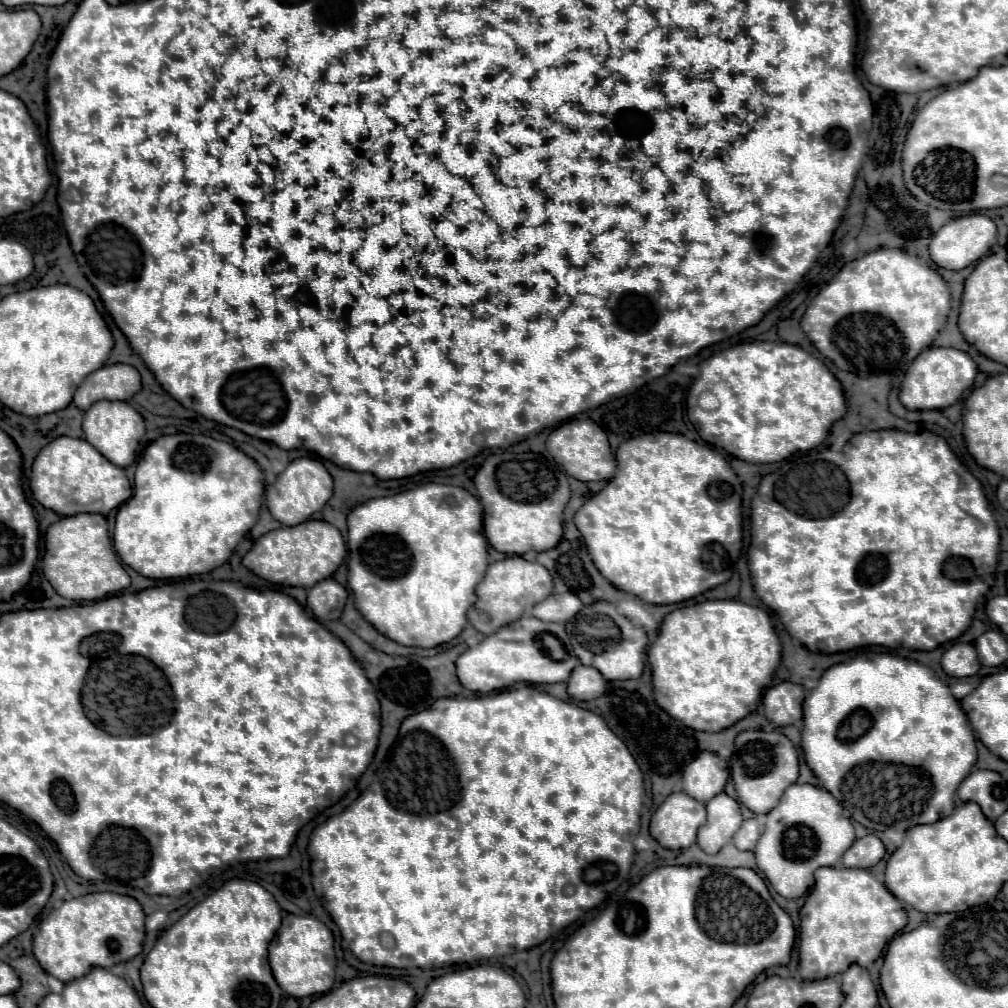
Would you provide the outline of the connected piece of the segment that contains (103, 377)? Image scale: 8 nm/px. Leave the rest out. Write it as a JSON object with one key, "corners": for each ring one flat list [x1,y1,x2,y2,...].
{"corners":[[130,364,102,366,100,370,86,376,82,386,74,394,74,404,86,410,102,398,130,400,140,390,142,390,142,378,134,366]]}

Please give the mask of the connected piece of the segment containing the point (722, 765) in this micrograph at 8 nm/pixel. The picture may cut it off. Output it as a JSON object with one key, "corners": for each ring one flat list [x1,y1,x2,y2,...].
{"corners":[[704,750,684,768,684,792,698,798,698,802,708,802,724,790,728,776,726,760]]}

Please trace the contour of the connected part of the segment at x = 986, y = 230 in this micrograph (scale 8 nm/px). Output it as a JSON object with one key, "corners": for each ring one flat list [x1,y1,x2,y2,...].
{"corners":[[970,214,970,216,954,218,952,222,944,224,942,230,938,230,938,234,934,236,930,244,930,258,946,270,962,270,990,252,990,248,996,244,996,234,998,234,998,228,994,220,984,214]]}

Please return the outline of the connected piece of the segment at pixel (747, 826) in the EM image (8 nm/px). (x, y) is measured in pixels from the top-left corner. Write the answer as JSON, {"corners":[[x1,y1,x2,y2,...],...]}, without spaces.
{"corners":[[760,818,744,820,744,824,740,826,738,834,734,834,732,844,734,844,738,850,754,850,754,846,756,846,756,842,758,842,760,834,762,834]]}

